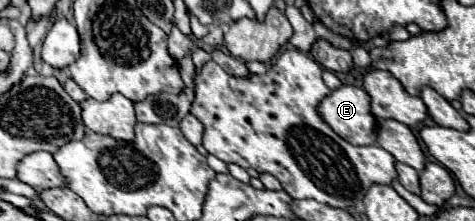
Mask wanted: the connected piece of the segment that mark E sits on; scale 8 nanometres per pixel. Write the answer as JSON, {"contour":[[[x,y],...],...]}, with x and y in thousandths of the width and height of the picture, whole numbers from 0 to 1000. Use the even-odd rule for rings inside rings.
{"contour":[[[714,389],[672,462],[667,507],[722,633],[743,661],[768,661],[794,643],[794,552],[777,462],[764,398]]]}

